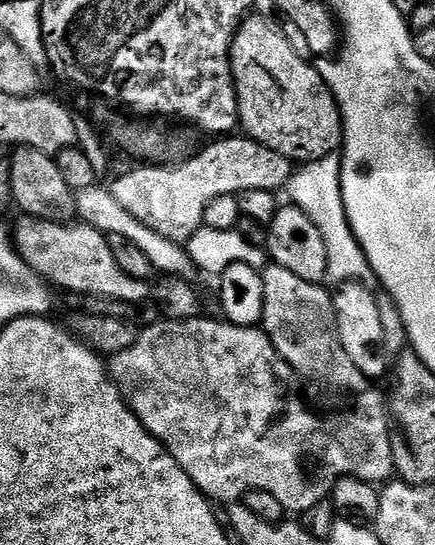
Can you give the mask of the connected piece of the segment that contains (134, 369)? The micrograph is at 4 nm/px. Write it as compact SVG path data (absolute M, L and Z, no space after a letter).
M182 318L179 320L163 320L164 322L152 322L145 330L141 329L136 335L136 339L129 347L111 355L107 359L106 365L108 373L112 376L118 389L124 394L128 401L128 406L138 416L140 423L148 429L160 443L168 449L178 464L194 480L194 484L203 493L207 494L213 503L232 504L243 499L249 490L265 490L282 504L285 511L294 513L293 515L303 515L305 510L314 508L314 504L325 501L331 495L334 484L340 478L354 476L373 484L384 484L393 477L396 465L394 464L394 448L392 447L393 423L390 421L390 402L376 390L365 389L359 395L353 410L340 410L337 414L328 414L325 418L319 418L314 411L308 410L304 403L304 398L300 395L301 379L282 360L282 356L274 348L274 344L264 333L263 329L256 326L239 326L227 320L216 318Z

